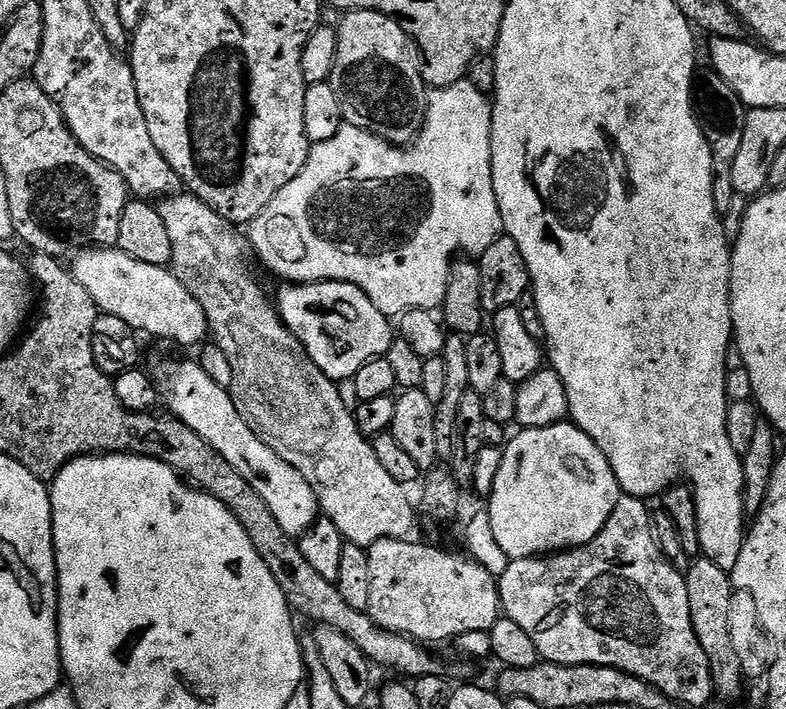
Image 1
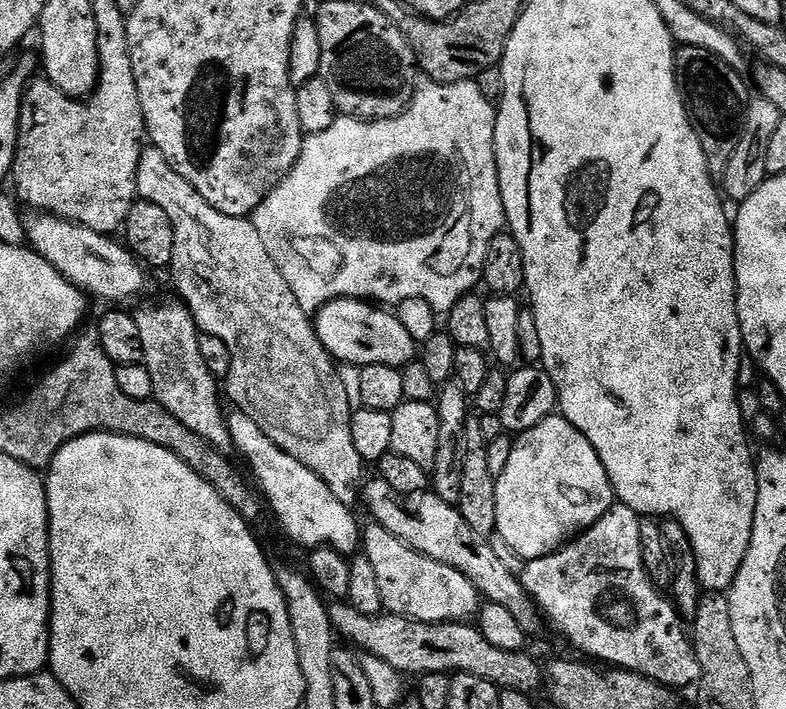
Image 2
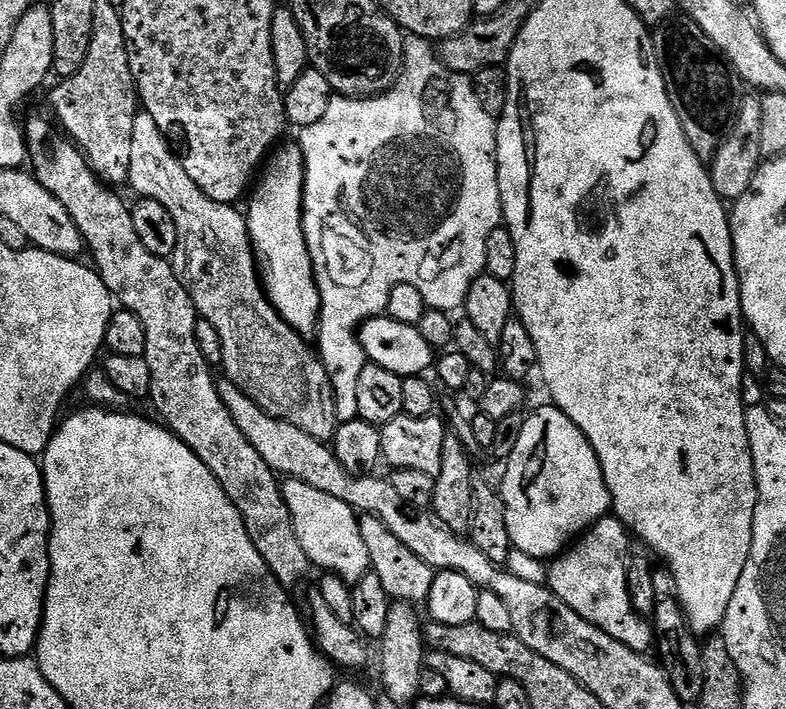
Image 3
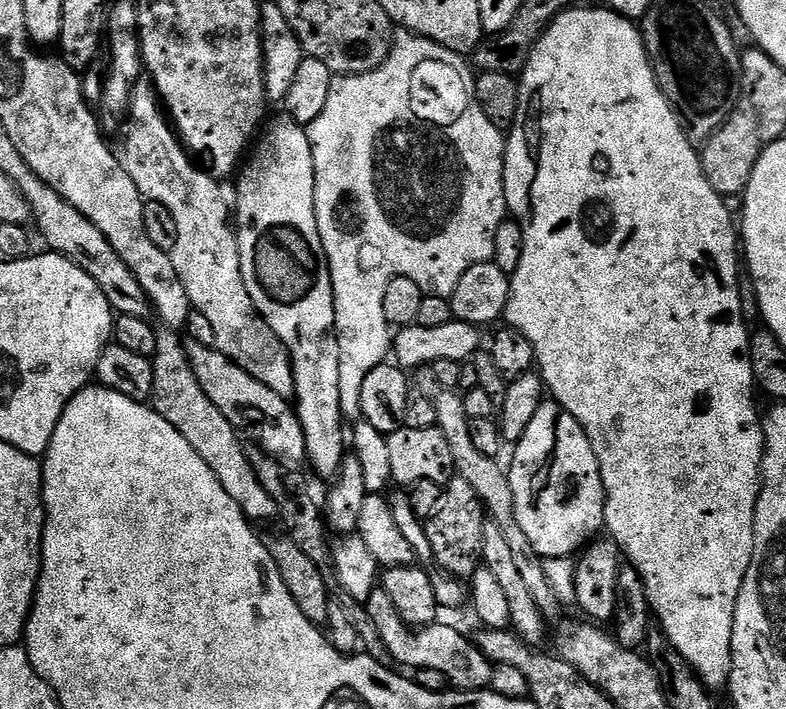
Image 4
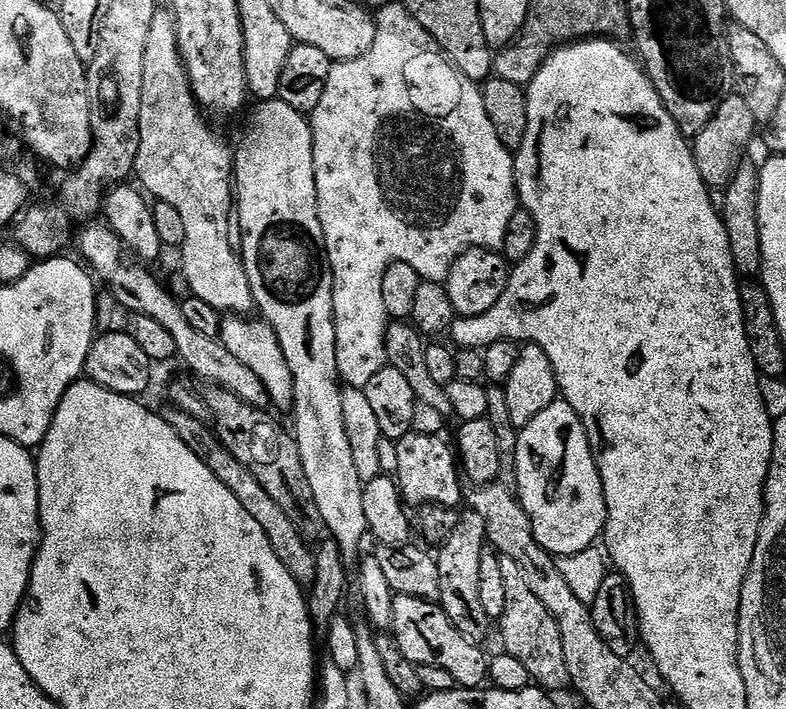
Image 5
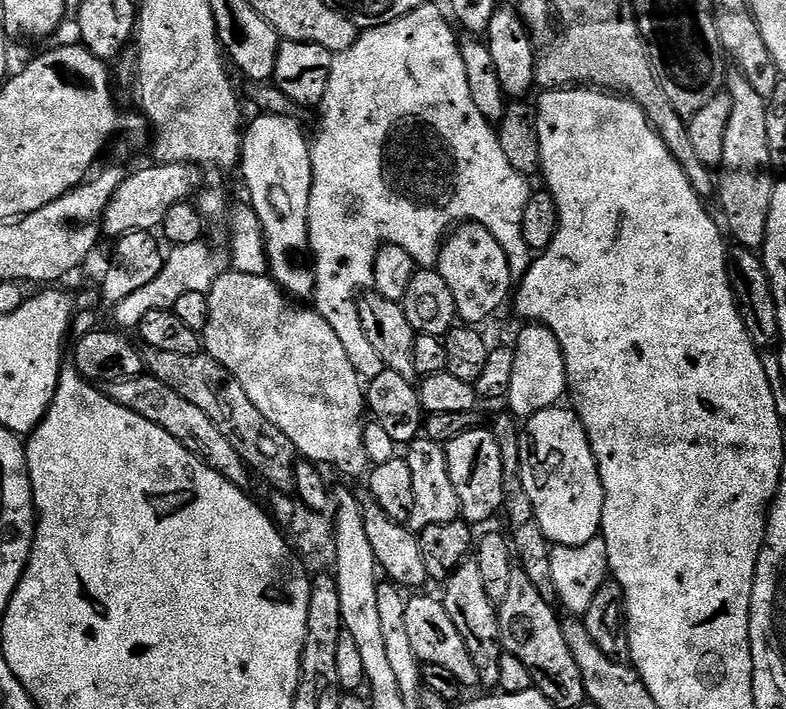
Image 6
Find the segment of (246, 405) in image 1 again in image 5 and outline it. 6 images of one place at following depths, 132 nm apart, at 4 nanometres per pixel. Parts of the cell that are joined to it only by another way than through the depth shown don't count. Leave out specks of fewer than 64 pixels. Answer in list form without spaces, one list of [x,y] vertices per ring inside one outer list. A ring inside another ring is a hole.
[[[157,11],[154,22],[150,26],[150,35],[146,41],[146,62],[142,69],[142,118],[140,119],[140,145],[138,146],[138,158],[136,159],[135,179],[138,181],[139,187],[143,189],[149,197],[155,198],[161,204],[169,204],[174,206],[174,210],[178,210],[178,214],[182,214],[182,223],[186,226],[186,242],[182,251],[179,253],[180,260],[184,263],[184,280],[188,283],[187,291],[193,296],[202,298],[202,302],[210,302],[210,306],[214,306],[222,314],[248,314],[253,311],[252,291],[250,290],[250,278],[246,278],[246,270],[244,269],[244,261],[241,253],[233,246],[230,246],[229,225],[230,214],[234,211],[234,152],[224,140],[219,140],[212,133],[210,125],[204,121],[205,113],[196,102],[196,95],[192,92],[192,84],[188,80],[188,71],[184,68],[184,60],[180,56],[178,50],[178,34],[176,33],[176,22],[172,18],[171,11]]]

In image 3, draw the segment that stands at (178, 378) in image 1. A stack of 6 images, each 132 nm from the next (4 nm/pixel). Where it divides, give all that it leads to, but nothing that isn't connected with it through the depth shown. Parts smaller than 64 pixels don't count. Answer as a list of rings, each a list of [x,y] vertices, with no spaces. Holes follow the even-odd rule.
[[[285,479],[282,484],[284,501],[292,515],[294,534],[298,534],[298,542],[302,542],[302,550],[306,550],[309,565],[316,564],[325,573],[337,576],[349,586],[372,571],[370,554],[366,550],[366,542],[362,539],[360,516],[353,508],[346,506],[334,494],[322,494],[322,490],[314,490],[314,486],[306,486],[306,482]]]

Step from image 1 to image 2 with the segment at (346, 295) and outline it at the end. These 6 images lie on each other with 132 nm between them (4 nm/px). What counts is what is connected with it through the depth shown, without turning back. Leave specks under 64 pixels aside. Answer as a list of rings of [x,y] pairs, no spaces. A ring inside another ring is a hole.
[[[331,300],[323,304],[314,314],[314,327],[322,346],[341,365],[381,364],[403,369],[418,356],[418,342],[410,338],[402,322],[391,311],[363,300]]]

